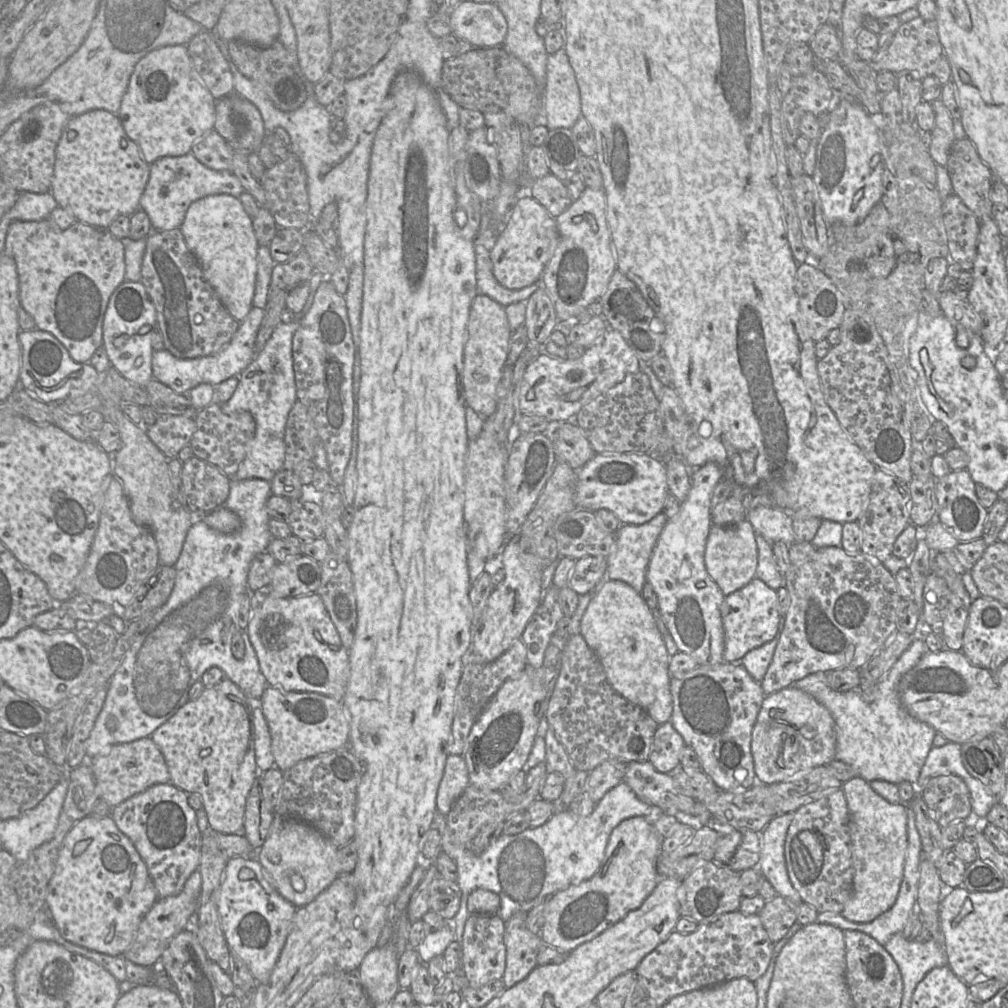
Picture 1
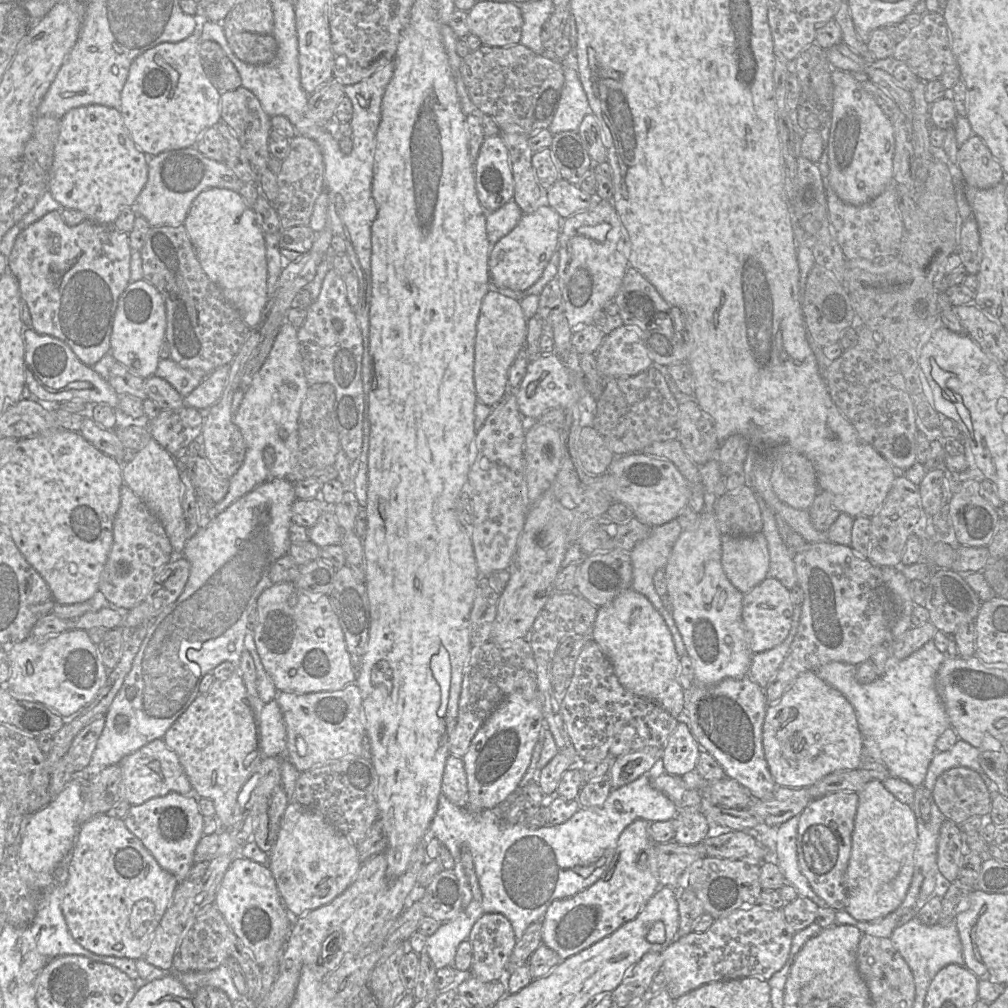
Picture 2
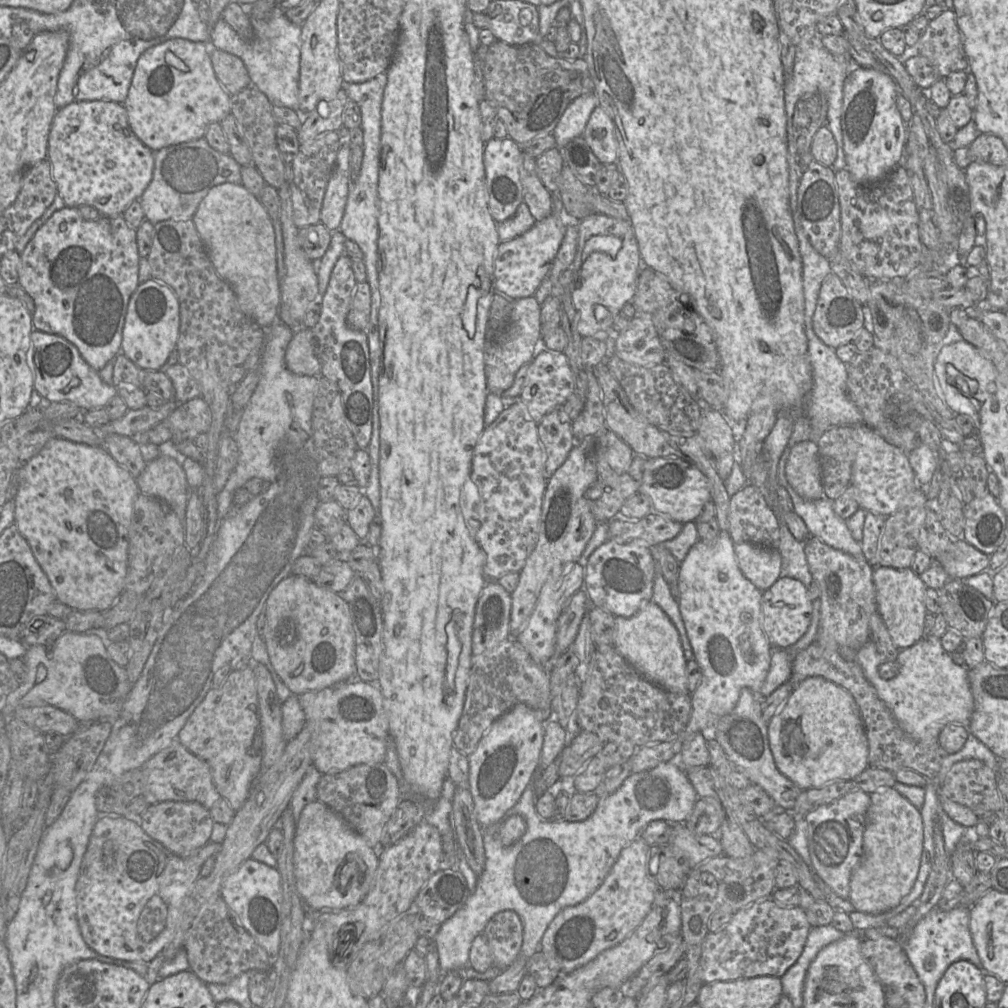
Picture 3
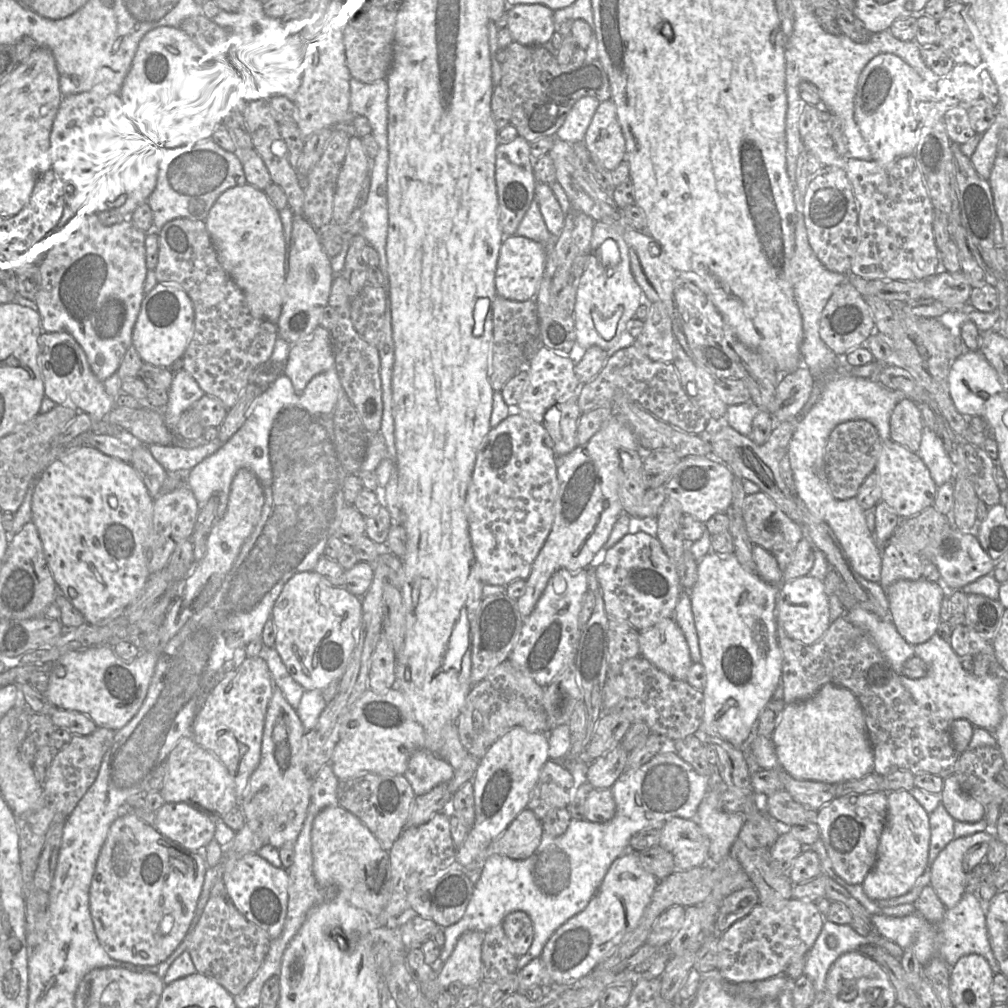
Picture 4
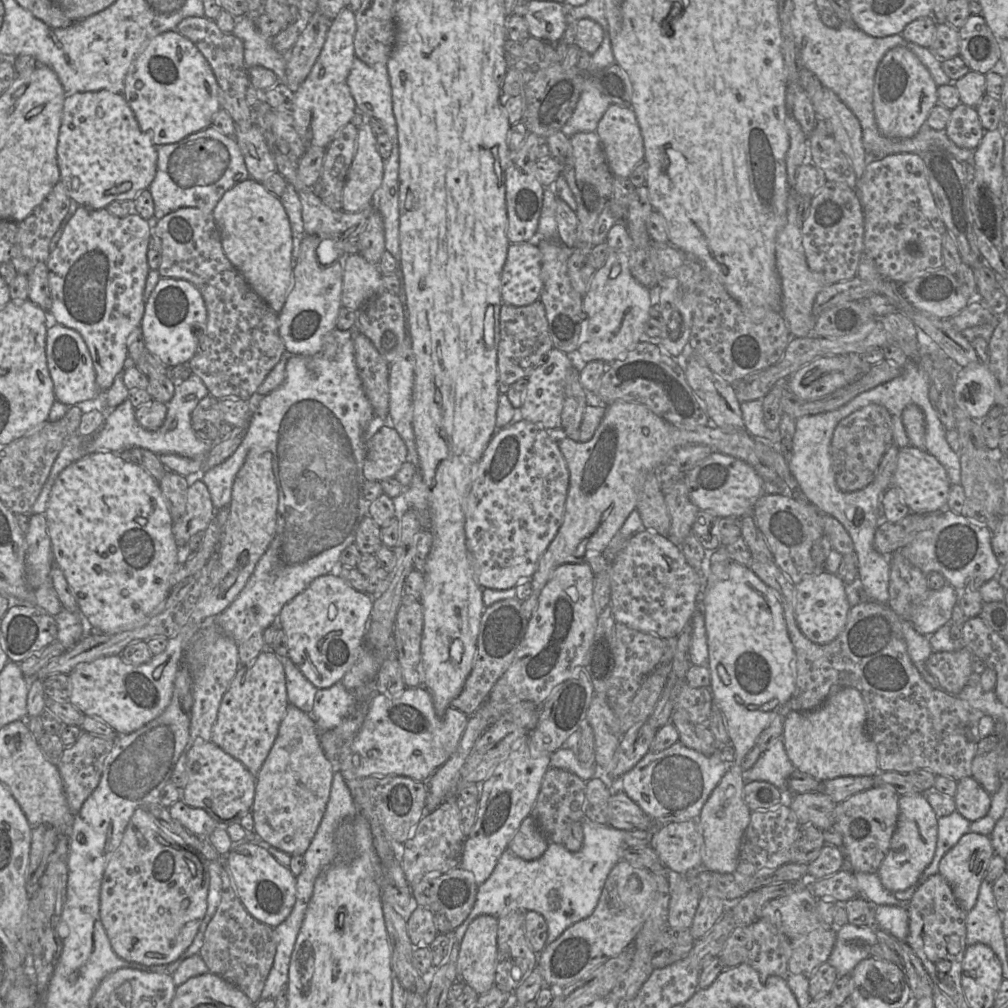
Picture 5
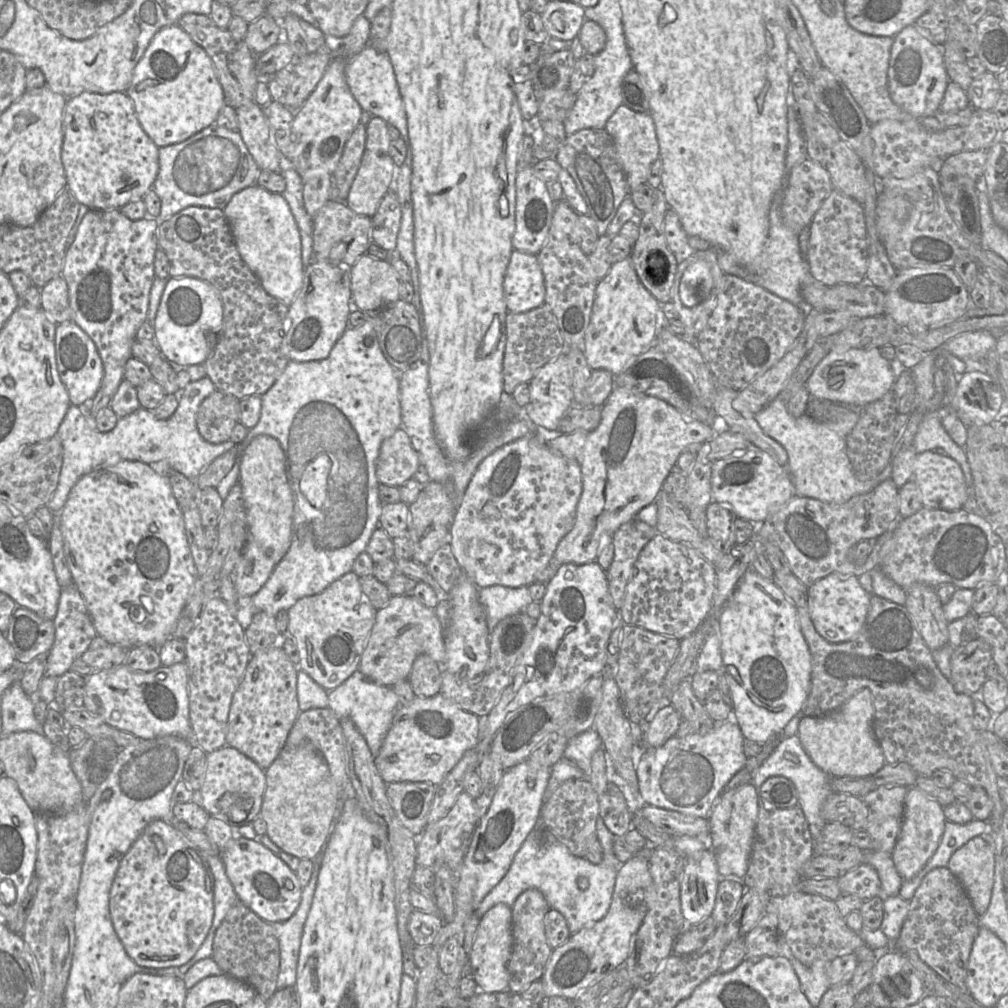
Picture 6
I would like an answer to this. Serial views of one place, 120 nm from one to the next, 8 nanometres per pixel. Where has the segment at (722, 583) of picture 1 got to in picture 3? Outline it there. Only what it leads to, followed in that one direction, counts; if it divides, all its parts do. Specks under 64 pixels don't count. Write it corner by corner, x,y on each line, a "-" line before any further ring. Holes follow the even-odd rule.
734,543
742,574
760,591
770,588
780,578
781,556
777,549
753,543

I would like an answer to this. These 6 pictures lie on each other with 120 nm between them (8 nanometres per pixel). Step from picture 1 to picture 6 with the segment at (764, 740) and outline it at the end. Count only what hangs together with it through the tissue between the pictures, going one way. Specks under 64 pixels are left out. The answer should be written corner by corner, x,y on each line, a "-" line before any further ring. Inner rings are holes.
865,688
831,713
802,717
797,736
813,763
825,773
833,777
867,777
886,764
874,733
873,721
873,697
870,690

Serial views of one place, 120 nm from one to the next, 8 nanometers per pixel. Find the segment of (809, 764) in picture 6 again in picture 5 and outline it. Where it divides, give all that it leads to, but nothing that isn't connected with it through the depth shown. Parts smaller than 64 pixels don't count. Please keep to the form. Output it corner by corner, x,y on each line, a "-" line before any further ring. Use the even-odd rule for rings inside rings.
777,738
758,758
755,764
744,771
745,782
766,781
772,783
784,793
784,805
789,805
793,794
787,787
788,777
796,770
784,749
784,741

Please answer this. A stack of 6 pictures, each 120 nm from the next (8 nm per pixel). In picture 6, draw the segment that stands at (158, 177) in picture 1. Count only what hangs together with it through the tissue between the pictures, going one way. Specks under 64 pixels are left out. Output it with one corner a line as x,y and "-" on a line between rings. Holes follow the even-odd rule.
213,123
187,140
159,149
159,171
153,190
161,201
157,224
190,206
224,209
234,194
257,183
261,170
240,133

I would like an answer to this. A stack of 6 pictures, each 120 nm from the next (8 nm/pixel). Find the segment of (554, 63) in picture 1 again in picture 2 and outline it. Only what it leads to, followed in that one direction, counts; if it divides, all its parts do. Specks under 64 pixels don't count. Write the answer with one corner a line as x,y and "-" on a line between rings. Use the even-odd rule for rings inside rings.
570,10
566,24
571,28
572,54
565,59
560,59
564,71
564,86
555,116
548,127
551,134
565,131
578,131
582,120
591,112
587,95
584,91
578,74
576,52
576,23

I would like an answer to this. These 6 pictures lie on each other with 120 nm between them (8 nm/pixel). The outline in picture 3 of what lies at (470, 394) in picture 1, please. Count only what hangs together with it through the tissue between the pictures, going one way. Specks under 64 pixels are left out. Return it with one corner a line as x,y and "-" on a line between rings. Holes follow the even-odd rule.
534,296
513,301
513,309
506,328
485,349
485,376
489,393
502,395
514,382
517,371
532,361
541,347
541,305

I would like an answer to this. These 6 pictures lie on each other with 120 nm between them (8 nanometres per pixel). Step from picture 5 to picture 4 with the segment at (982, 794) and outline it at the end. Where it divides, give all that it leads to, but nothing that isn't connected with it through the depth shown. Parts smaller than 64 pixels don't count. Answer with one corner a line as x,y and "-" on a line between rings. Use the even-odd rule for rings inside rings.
953,775
943,779
941,804
955,820
976,823
984,818
986,806
966,794

